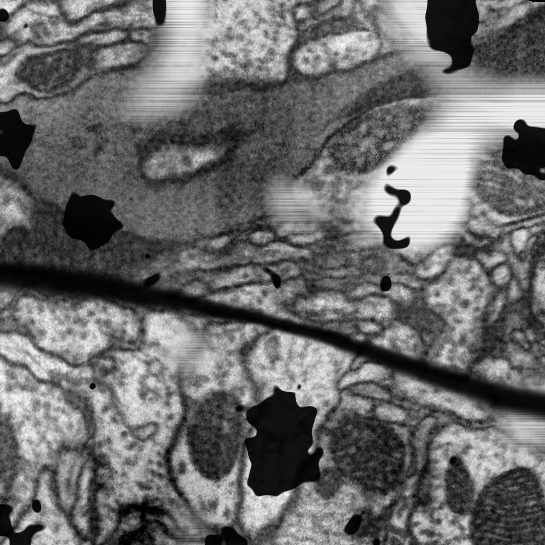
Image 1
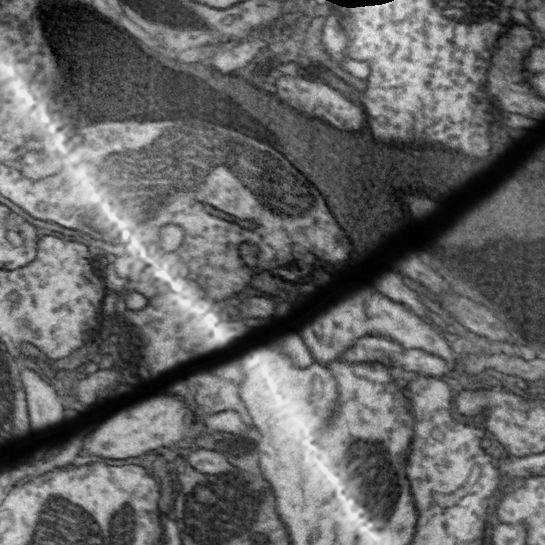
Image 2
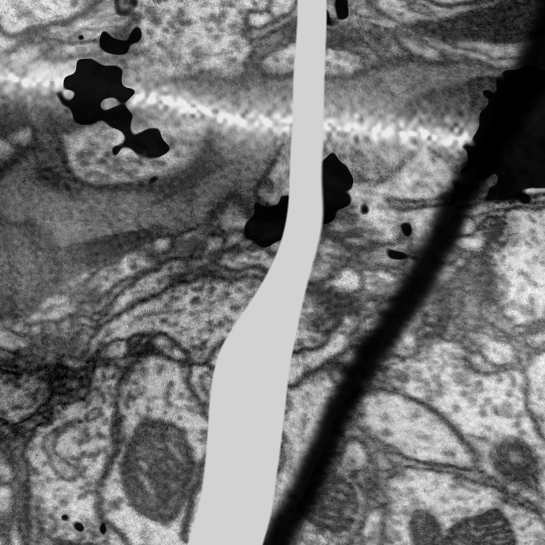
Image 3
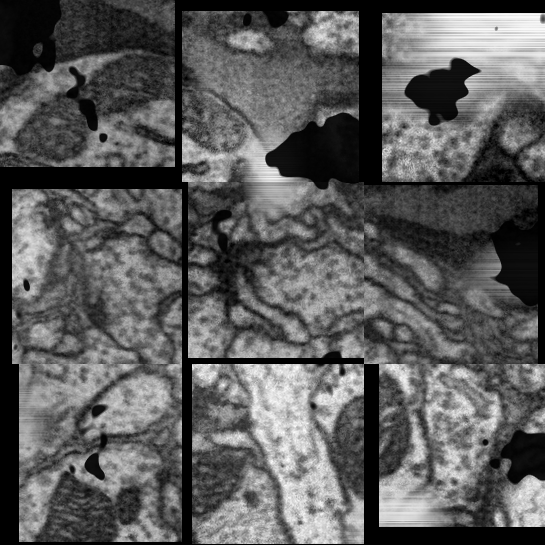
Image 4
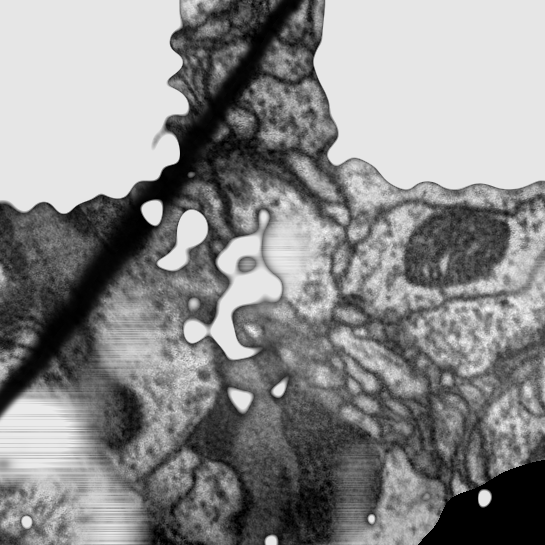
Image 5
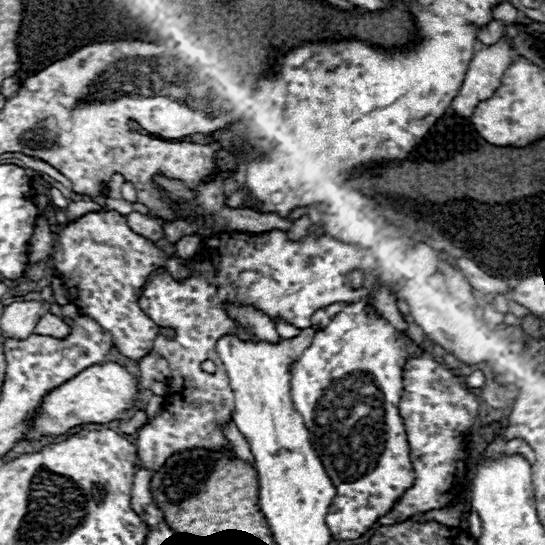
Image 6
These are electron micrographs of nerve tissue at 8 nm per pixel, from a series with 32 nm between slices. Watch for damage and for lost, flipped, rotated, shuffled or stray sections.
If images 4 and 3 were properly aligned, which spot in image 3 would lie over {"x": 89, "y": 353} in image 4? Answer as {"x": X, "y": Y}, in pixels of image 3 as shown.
{"x": 450, "y": 369}

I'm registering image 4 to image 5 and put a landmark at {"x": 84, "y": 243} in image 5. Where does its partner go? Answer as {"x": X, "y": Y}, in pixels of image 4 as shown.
{"x": 197, "y": 69}

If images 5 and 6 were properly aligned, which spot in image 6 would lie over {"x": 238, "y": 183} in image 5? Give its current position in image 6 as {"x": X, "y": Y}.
{"x": 241, "y": 250}

